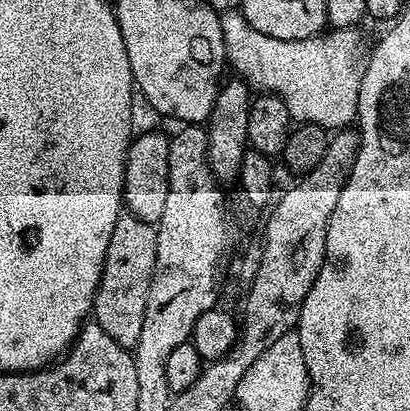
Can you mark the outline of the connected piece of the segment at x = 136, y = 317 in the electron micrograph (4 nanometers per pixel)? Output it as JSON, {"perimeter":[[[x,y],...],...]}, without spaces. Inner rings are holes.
{"perimeter":[[[123,214],[111,230],[111,242],[107,242],[107,254],[101,271],[101,281],[93,299],[92,319],[119,346],[134,349],[143,330],[143,310],[147,310],[147,290],[151,290],[151,274],[155,270],[157,229],[139,218]]]}

